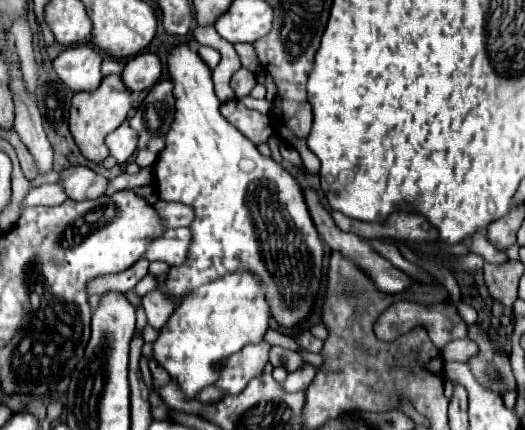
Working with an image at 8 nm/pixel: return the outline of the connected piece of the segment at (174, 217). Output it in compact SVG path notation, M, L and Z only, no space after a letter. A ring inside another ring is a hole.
M158 201L154 209L158 211L158 217L164 223L164 227L188 227L192 223L192 209L180 203Z

